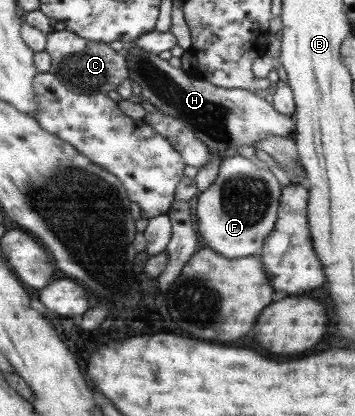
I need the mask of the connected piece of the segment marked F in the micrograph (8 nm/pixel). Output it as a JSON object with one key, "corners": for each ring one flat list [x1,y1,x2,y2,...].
{"corners":[[230,152,219,168,217,178,195,197,199,235,205,246,227,258,260,255,277,226,282,185,273,172,259,168,237,153]]}

